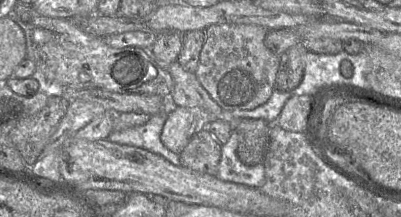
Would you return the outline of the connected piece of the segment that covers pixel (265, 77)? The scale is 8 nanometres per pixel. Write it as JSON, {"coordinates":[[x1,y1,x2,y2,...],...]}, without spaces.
{"coordinates":[[215,24,205,29,205,42,200,52,195,76,210,96,225,110,252,110,264,104,275,90,279,57,265,45,269,30,255,24]]}

